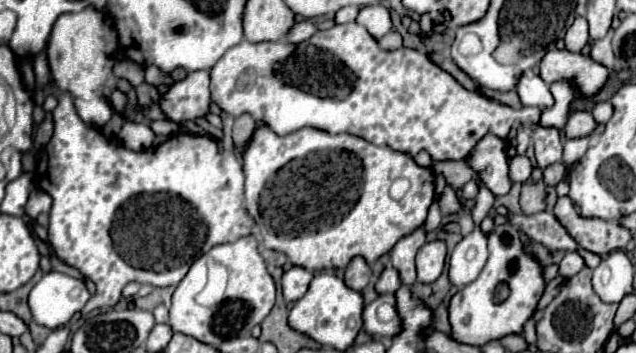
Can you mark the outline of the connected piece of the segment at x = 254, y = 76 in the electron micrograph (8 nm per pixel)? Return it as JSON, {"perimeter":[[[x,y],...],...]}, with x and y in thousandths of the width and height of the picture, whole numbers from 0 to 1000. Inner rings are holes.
{"perimeter":[[[557,59],[525,71],[513,88],[497,88],[484,116],[469,127],[450,116],[377,116],[330,195],[330,275],[352,320],[365,331],[393,320],[403,343],[415,343],[437,382],[453,382],[475,360],[494,360],[513,377],[563,382],[588,411],[610,411],[613,422],[645,433],[648,445],[670,422],[682,456],[733,450],[748,399],[770,371],[767,326],[783,303],[783,292],[761,269],[730,252],[664,144],[638,133],[623,144],[597,139],[582,93]]]}

